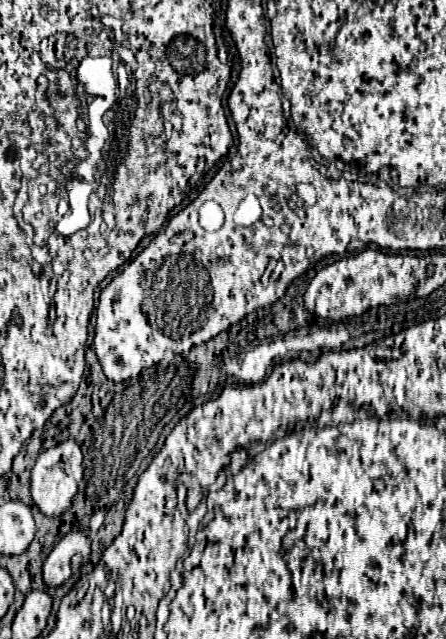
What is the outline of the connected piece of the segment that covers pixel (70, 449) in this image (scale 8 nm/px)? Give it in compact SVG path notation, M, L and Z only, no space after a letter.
M65 440L55 448L39 454L35 466L31 468L31 496L37 508L45 516L59 516L71 508L73 496L77 494L77 482L83 478L83 454L75 440Z

